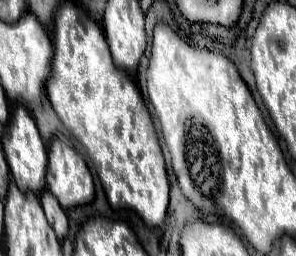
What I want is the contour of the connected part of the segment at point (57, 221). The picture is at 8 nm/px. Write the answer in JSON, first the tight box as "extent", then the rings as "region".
{"extent":[39,192,69,240],"region":[[[43,192],[39,200],[41,200],[41,206],[43,206],[43,210],[45,210],[45,216],[47,216],[49,224],[53,226],[57,238],[63,240],[63,238],[67,236],[67,230],[69,230],[65,210],[59,206],[59,202],[57,202],[49,192]]]}

